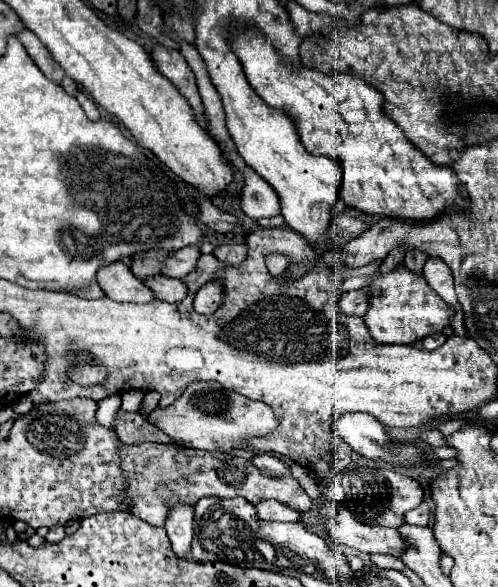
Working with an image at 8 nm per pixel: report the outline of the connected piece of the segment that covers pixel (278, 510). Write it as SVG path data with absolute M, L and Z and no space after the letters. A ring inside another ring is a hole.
M262 500L256 504L260 520L278 520L278 522L296 522L298 512L280 504L278 500Z

